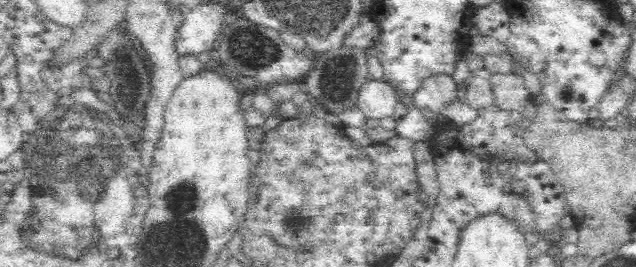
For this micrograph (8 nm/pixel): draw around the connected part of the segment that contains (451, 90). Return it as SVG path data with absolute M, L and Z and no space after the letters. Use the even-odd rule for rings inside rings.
M439 73L426 78L414 97L414 102L423 106L423 109L438 112L441 107L447 106L458 97L460 84L454 81L450 74Z

